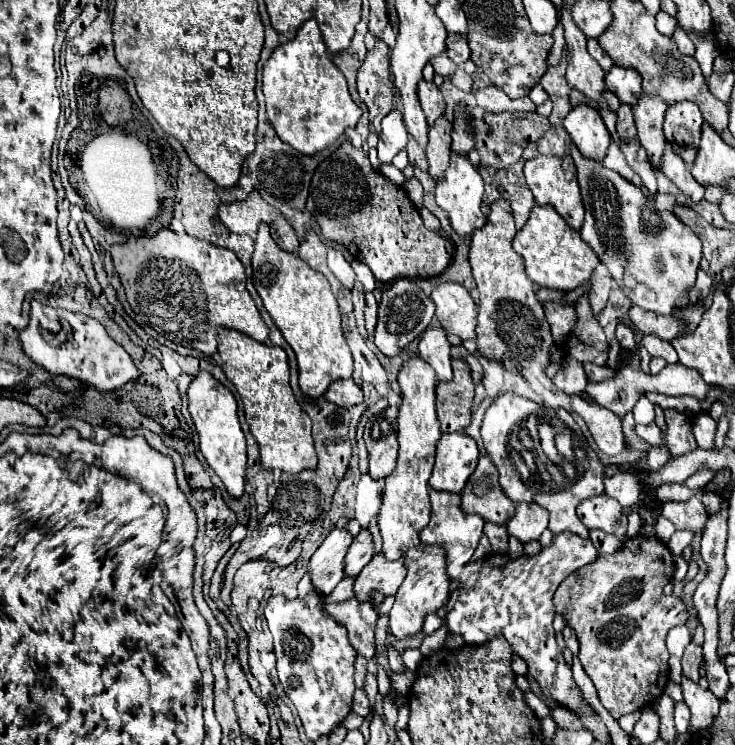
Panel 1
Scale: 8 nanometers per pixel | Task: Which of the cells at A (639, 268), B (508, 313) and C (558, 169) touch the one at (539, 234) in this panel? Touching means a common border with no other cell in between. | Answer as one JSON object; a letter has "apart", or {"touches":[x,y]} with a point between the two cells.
{"A":{"touches":[589,246]},"B":{"touches":[523,260]},"C":{"touches":[559,215]}}

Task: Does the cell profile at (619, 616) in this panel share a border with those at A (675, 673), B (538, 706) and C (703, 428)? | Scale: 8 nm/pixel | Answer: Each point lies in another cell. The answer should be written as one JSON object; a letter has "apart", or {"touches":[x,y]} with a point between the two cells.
{"A":{"touches":[668,668]},"B":"apart","C":"apart"}

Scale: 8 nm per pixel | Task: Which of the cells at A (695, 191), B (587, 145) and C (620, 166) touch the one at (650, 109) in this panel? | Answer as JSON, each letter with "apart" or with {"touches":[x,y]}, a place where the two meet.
{"A":{"touches":[662,155]},"B":"apart","C":"apart"}

